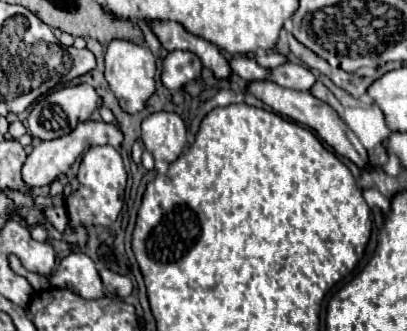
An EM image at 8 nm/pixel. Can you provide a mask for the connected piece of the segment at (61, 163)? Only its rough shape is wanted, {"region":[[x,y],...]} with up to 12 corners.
{"region":[[106,122],[40,142],[22,166],[30,188],[52,184],[94,144],[122,146]]}

